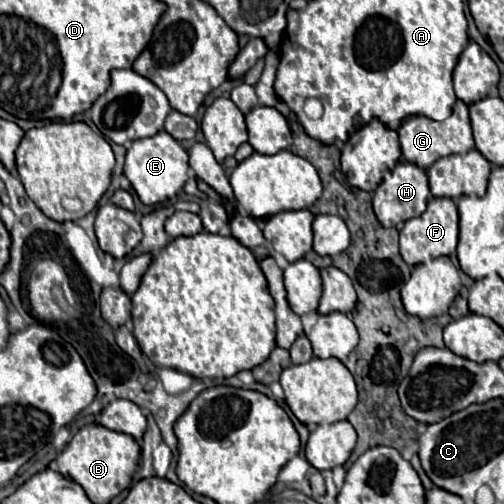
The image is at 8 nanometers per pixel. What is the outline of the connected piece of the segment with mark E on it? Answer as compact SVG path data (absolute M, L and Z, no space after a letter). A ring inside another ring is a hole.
M166 130L142 140L134 140L126 152L124 174L144 204L158 204L174 198L188 180L188 150Z

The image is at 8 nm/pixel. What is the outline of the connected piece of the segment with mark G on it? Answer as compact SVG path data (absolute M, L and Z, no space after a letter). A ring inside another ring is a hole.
M456 100L454 112L442 122L430 120L426 116L410 116L410 118L406 118L402 122L402 126L398 128L398 136L400 136L400 146L402 146L404 160L408 160L408 162L412 162L412 164L416 164L416 166L420 166L424 170L428 166L432 166L442 156L464 154L474 146L468 106L462 100Z

